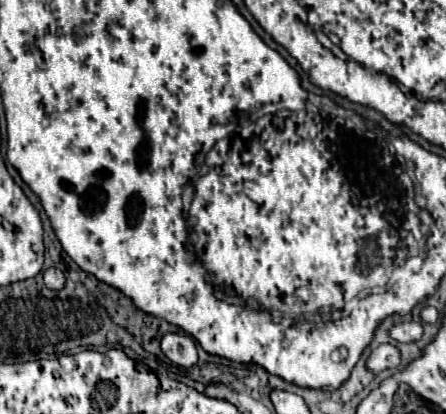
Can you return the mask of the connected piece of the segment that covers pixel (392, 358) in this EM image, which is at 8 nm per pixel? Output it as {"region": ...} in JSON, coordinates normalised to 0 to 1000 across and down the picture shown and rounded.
{"region":[[[854,831],[827,855],[827,865],[818,870],[818,884],[823,884],[823,894],[845,903],[845,899],[854,899],[863,889],[886,889],[895,874],[899,874],[895,845],[886,836],[877,836],[877,831]]]}

